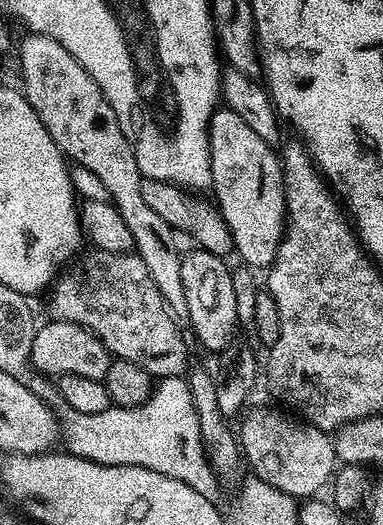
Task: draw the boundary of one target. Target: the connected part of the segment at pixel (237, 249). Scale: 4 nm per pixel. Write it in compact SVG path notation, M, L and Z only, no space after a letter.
M219 106L210 115L210 182L212 193L218 199L216 209L226 223L233 240L233 251L254 268L269 269L276 258L276 250L286 229L286 199L282 185L282 162L279 153L251 130L230 108Z

